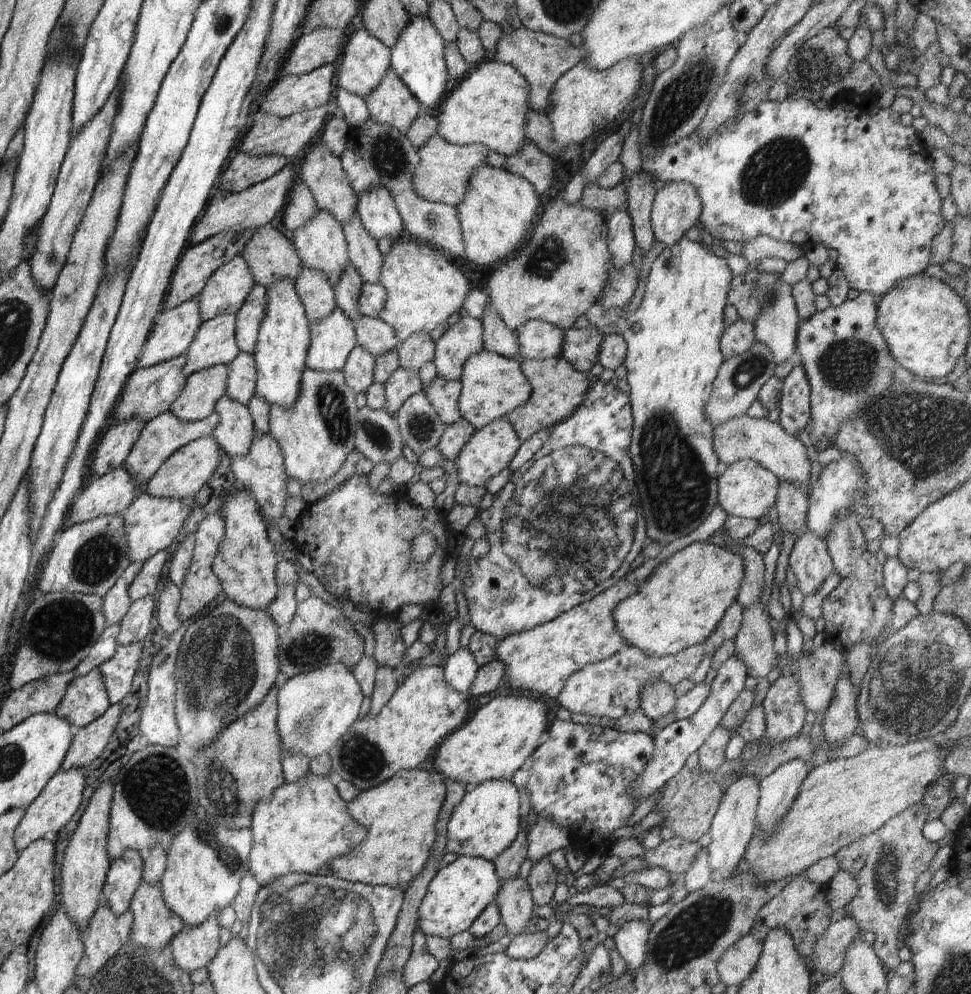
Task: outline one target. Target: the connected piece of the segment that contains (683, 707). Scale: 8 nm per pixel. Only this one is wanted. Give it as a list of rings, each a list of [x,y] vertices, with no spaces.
[[[701,683],[696,685],[695,688],[692,688],[687,694],[684,694],[684,696],[678,697],[678,706],[674,706],[676,710],[672,710],[670,714],[662,716],[662,720],[656,720],[654,722],[656,733],[663,730],[666,726],[673,724],[675,721],[693,716],[702,708],[702,704],[708,698],[708,694],[710,694],[710,685]]]

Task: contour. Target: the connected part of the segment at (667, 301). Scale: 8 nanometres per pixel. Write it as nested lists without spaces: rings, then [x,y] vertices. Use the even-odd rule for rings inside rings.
[[[686,237],[678,240],[674,246],[664,248],[660,256],[656,258],[653,266],[650,266],[650,274],[646,279],[646,292],[640,307],[632,314],[628,315],[626,322],[626,330],[622,332],[622,338],[626,342],[626,370],[628,376],[626,380],[630,385],[630,401],[632,406],[632,415],[634,418],[633,430],[631,433],[631,444],[629,447],[629,456],[634,464],[635,484],[640,496],[639,507],[643,511],[644,521],[646,522],[647,537],[653,542],[659,542],[661,546],[667,546],[675,540],[682,538],[691,532],[694,532],[705,520],[717,505],[717,480],[718,480],[718,464],[716,452],[713,450],[713,427],[704,416],[704,406],[710,399],[714,380],[724,364],[724,354],[720,350],[720,338],[726,332],[724,325],[724,308],[728,304],[728,292],[730,291],[730,282],[732,282],[733,274],[728,263],[724,258],[711,253],[708,246],[703,243],[692,242]]]

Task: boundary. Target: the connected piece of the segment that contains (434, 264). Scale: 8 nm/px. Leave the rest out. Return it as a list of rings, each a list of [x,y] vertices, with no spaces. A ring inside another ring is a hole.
[[[405,235],[393,241],[390,253],[383,255],[380,285],[386,290],[388,296],[379,318],[391,328],[394,328],[396,338],[400,340],[401,344],[416,332],[426,332],[430,336],[438,325],[440,328],[451,315],[464,308],[465,298],[471,290],[468,280],[456,268],[451,259],[446,260],[442,252],[436,250],[433,246],[418,243]]]

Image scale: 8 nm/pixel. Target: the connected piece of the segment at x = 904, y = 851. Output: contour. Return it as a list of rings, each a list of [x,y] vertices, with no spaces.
[[[922,803],[910,806],[902,814],[882,824],[877,832],[856,840],[835,855],[839,869],[850,872],[860,888],[854,900],[850,900],[845,907],[847,917],[858,920],[858,926],[865,932],[875,934],[876,941],[871,948],[890,975],[896,972],[901,963],[898,944],[902,924],[910,914],[914,898],[920,898],[915,890],[917,879],[929,870],[931,860],[940,849],[936,842],[926,840],[923,836],[928,813],[929,809]]]

